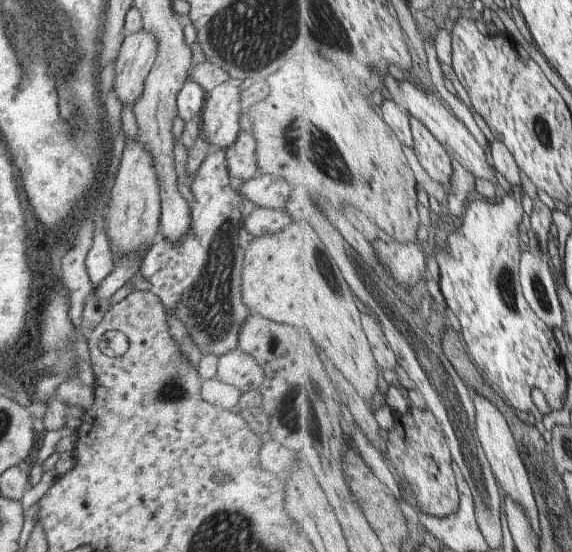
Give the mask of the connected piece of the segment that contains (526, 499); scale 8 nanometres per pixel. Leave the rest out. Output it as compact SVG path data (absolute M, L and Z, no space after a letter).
M475 392L475 398L473 399L476 407L476 423L477 433L480 436L486 455L492 463L492 467L495 471L496 479L500 483L501 487L505 490L506 495L510 495L518 505L522 505L534 525L534 531L540 532L541 515L539 502L536 499L535 486L530 481L530 473L526 469L526 463L520 455L520 447L518 447L518 441L510 429L510 423L508 419L504 417L504 413L486 397Z

